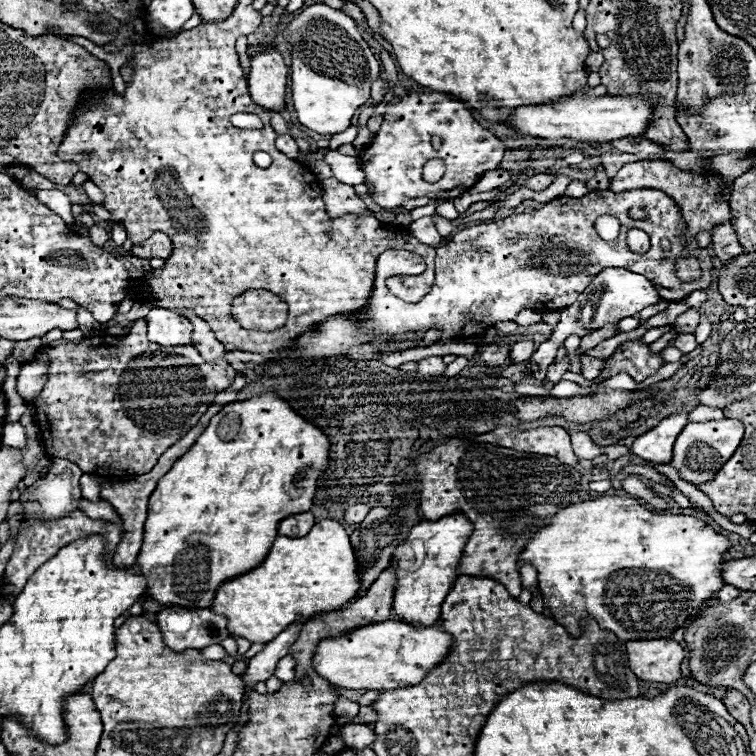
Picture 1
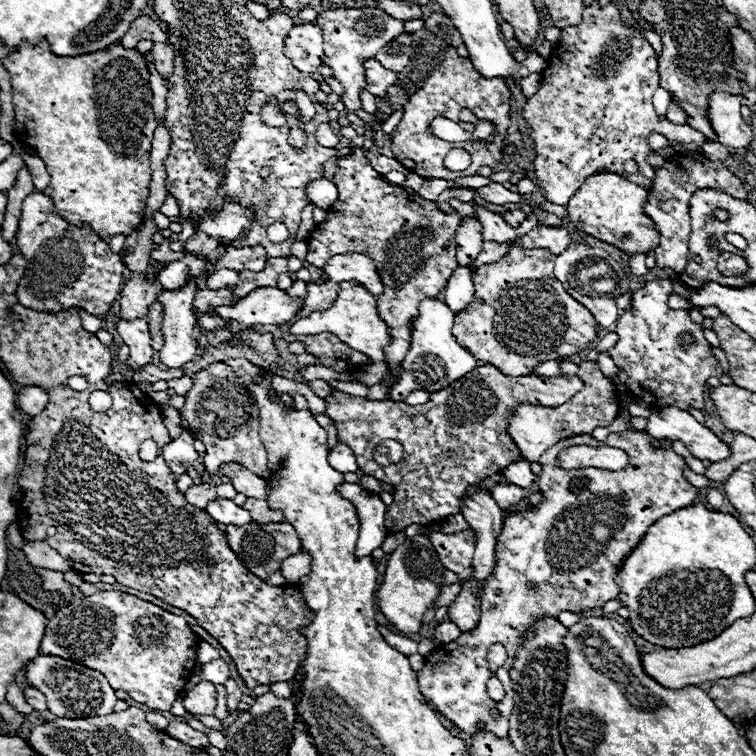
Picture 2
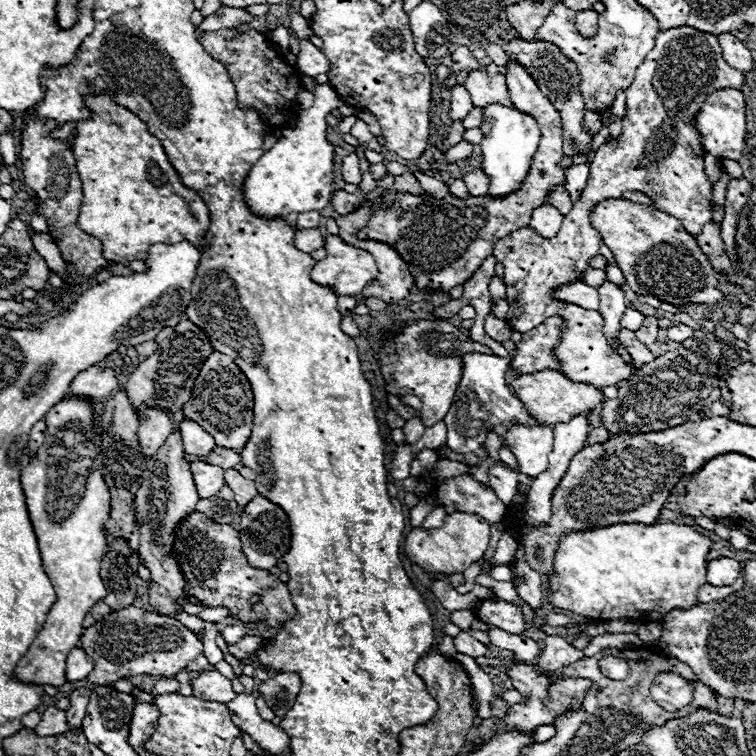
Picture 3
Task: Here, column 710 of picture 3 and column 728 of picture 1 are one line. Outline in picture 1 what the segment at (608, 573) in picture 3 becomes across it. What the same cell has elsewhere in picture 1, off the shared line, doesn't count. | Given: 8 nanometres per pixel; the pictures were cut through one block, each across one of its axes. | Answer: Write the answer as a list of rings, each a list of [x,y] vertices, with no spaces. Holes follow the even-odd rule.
[[[602,496],[596,500],[586,500],[586,502],[566,506],[562,512],[556,512],[554,520],[550,520],[550,524],[546,528],[542,528],[542,532],[538,532],[538,536],[534,536],[534,540],[530,540],[530,544],[526,544],[526,548],[522,550],[522,556],[518,556],[518,566],[524,566],[528,562],[538,570],[538,588],[540,588],[540,594],[544,598],[546,608],[552,610],[554,620],[558,624],[562,624],[574,638],[582,636],[580,620],[594,618],[600,628],[614,632],[620,640],[638,640],[638,638],[650,640],[650,638],[670,638],[676,628],[684,626],[684,622],[690,616],[696,616],[694,612],[698,612],[724,586],[722,576],[720,576],[720,564],[724,562],[722,554],[728,550],[728,546],[730,546],[728,538],[716,534],[710,526],[706,526],[702,520],[698,520],[694,516],[682,516],[682,514],[670,514],[670,512],[652,512],[646,506],[640,506],[634,498]],[[624,568],[644,568],[644,570],[650,570],[650,576],[612,576]]]

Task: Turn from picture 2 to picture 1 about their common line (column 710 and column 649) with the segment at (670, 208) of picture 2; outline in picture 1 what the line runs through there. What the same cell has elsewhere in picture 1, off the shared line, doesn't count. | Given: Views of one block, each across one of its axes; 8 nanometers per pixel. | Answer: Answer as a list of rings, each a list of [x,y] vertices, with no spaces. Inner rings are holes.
[[[640,160],[640,162],[632,162],[632,164],[622,166],[610,182],[612,192],[642,190],[642,188],[662,190],[670,198],[674,198],[674,202],[682,210],[682,218],[684,218],[686,228],[688,228],[688,236],[692,236],[692,238],[696,238],[696,234],[702,230],[712,230],[714,226],[718,226],[722,222],[730,222],[730,206],[728,206],[728,202],[722,202],[722,200],[726,200],[730,196],[732,182],[726,182],[724,178],[714,176],[712,172],[690,174],[690,172],[678,170],[672,162]]]

